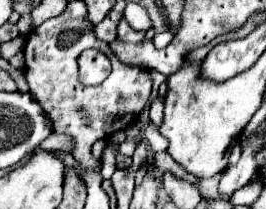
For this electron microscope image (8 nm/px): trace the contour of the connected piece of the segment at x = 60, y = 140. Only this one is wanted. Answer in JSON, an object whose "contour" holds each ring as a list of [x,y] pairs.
{"contour":[[[52,132],[40,145],[39,148],[47,151],[61,149],[68,154],[72,153],[73,139],[66,134]]]}

